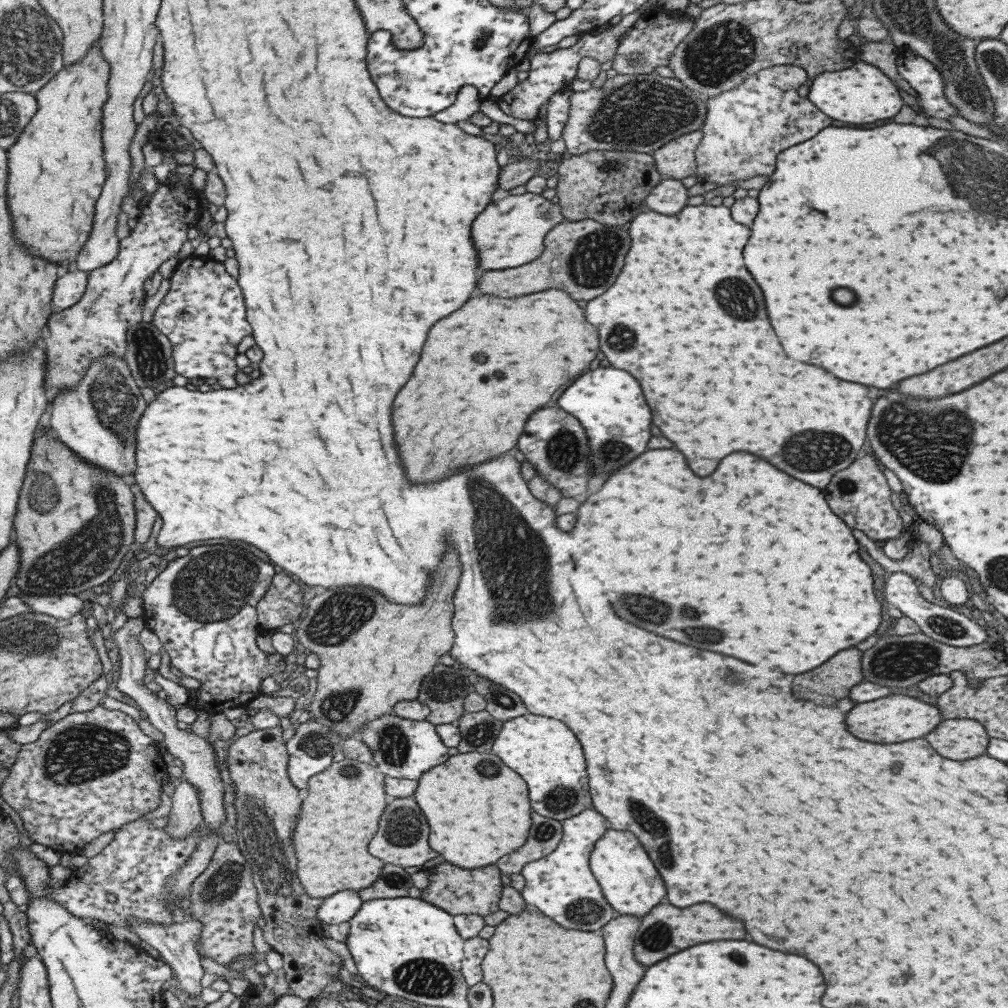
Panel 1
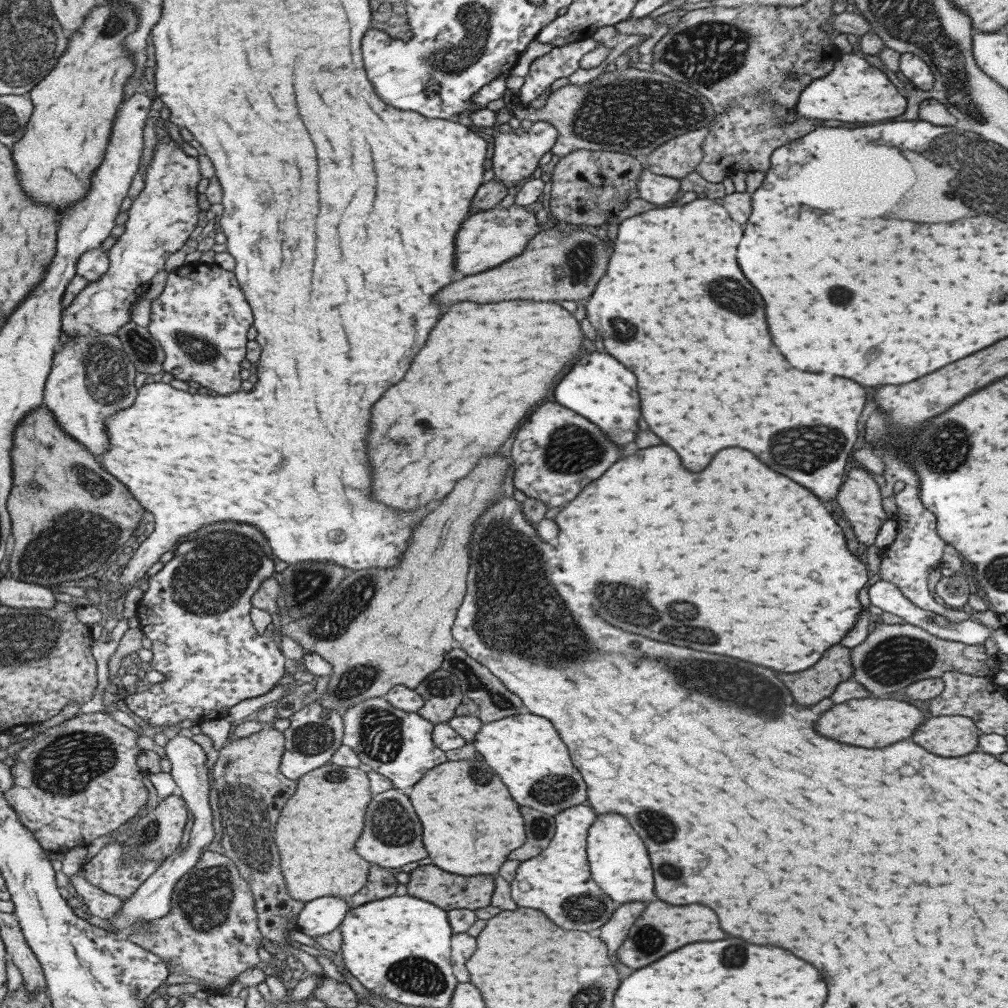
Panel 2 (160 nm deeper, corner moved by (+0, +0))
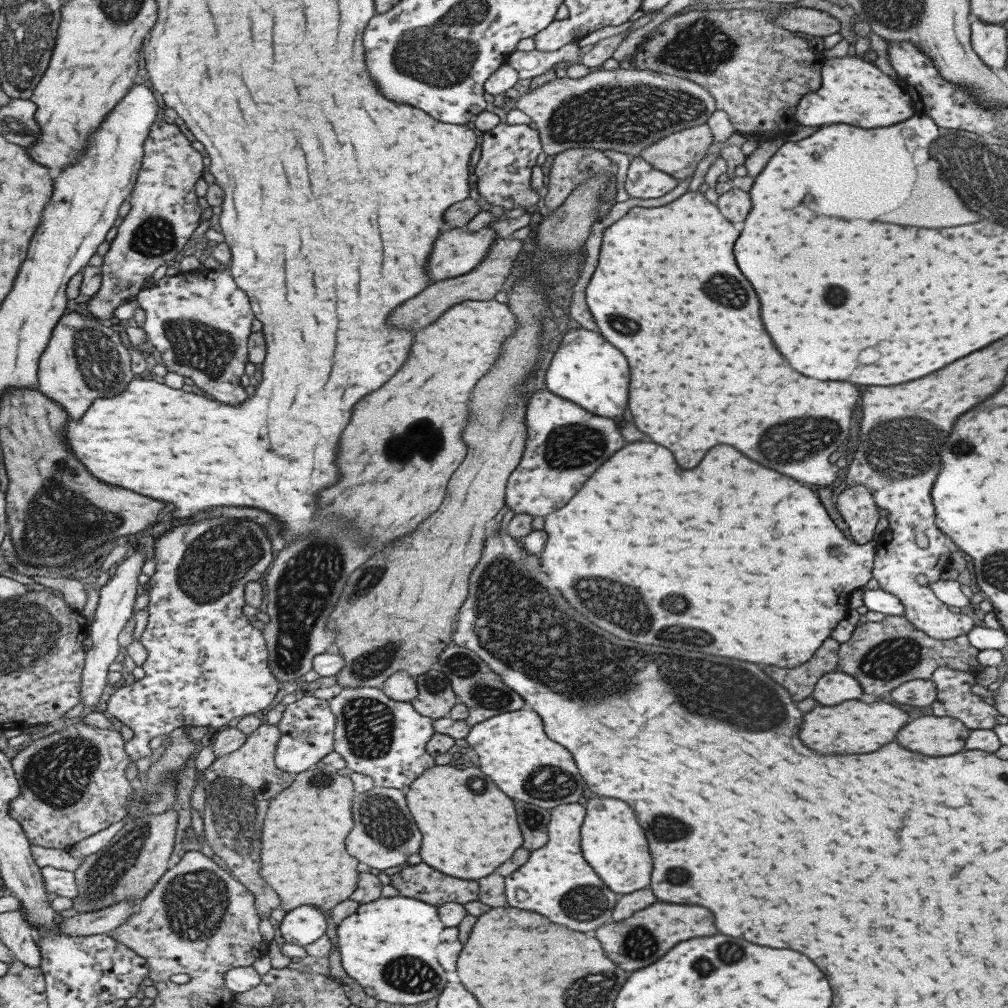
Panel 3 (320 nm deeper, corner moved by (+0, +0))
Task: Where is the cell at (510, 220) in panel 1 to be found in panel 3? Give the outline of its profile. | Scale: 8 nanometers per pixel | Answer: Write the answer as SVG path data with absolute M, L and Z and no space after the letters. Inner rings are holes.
M488 225L475 232L464 227L443 232L430 248L424 272L433 282L465 274L482 261L495 240L499 240L499 236Z

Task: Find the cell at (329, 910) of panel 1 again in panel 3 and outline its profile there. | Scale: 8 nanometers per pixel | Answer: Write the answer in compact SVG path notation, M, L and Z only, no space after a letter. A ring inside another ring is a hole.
M310 904L287 911L277 928L284 942L305 946L325 932L323 913Z

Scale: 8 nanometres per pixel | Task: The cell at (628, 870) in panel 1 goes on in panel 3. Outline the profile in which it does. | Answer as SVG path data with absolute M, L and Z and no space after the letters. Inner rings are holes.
M586 793L582 800L585 816L581 823L580 849L582 858L612 893L626 895L649 886L651 858L643 830L637 826L633 810L622 800L597 797Z

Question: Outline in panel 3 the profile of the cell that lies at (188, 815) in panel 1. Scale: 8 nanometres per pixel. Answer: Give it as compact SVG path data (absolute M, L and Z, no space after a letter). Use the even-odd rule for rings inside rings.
M172 808L125 823L103 849L86 856L73 872L77 892L71 897L71 908L78 913L93 912L122 900L142 899L167 871L176 824L177 815Z

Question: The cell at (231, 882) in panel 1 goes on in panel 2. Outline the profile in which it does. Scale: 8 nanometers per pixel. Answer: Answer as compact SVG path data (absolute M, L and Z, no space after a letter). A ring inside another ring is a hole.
M203 851L197 864L175 882L167 914L150 920L148 927L129 929L124 937L158 956L165 963L168 974L183 974L201 980L202 997L209 993L227 995L232 978L260 962L257 946L262 936L257 928L257 915L249 885L239 876L239 871L229 858L212 851Z

